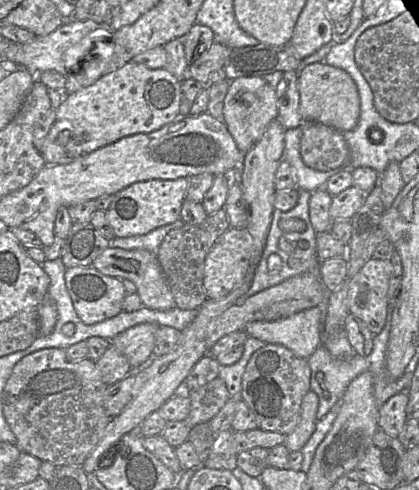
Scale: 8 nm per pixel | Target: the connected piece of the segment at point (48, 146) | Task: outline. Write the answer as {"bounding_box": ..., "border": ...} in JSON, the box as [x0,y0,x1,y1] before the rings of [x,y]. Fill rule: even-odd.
{"bounding_box":[41,120,80,165],"border":[[[56,120],[44,141],[41,154],[46,165],[67,164],[80,158],[67,120]]]}

